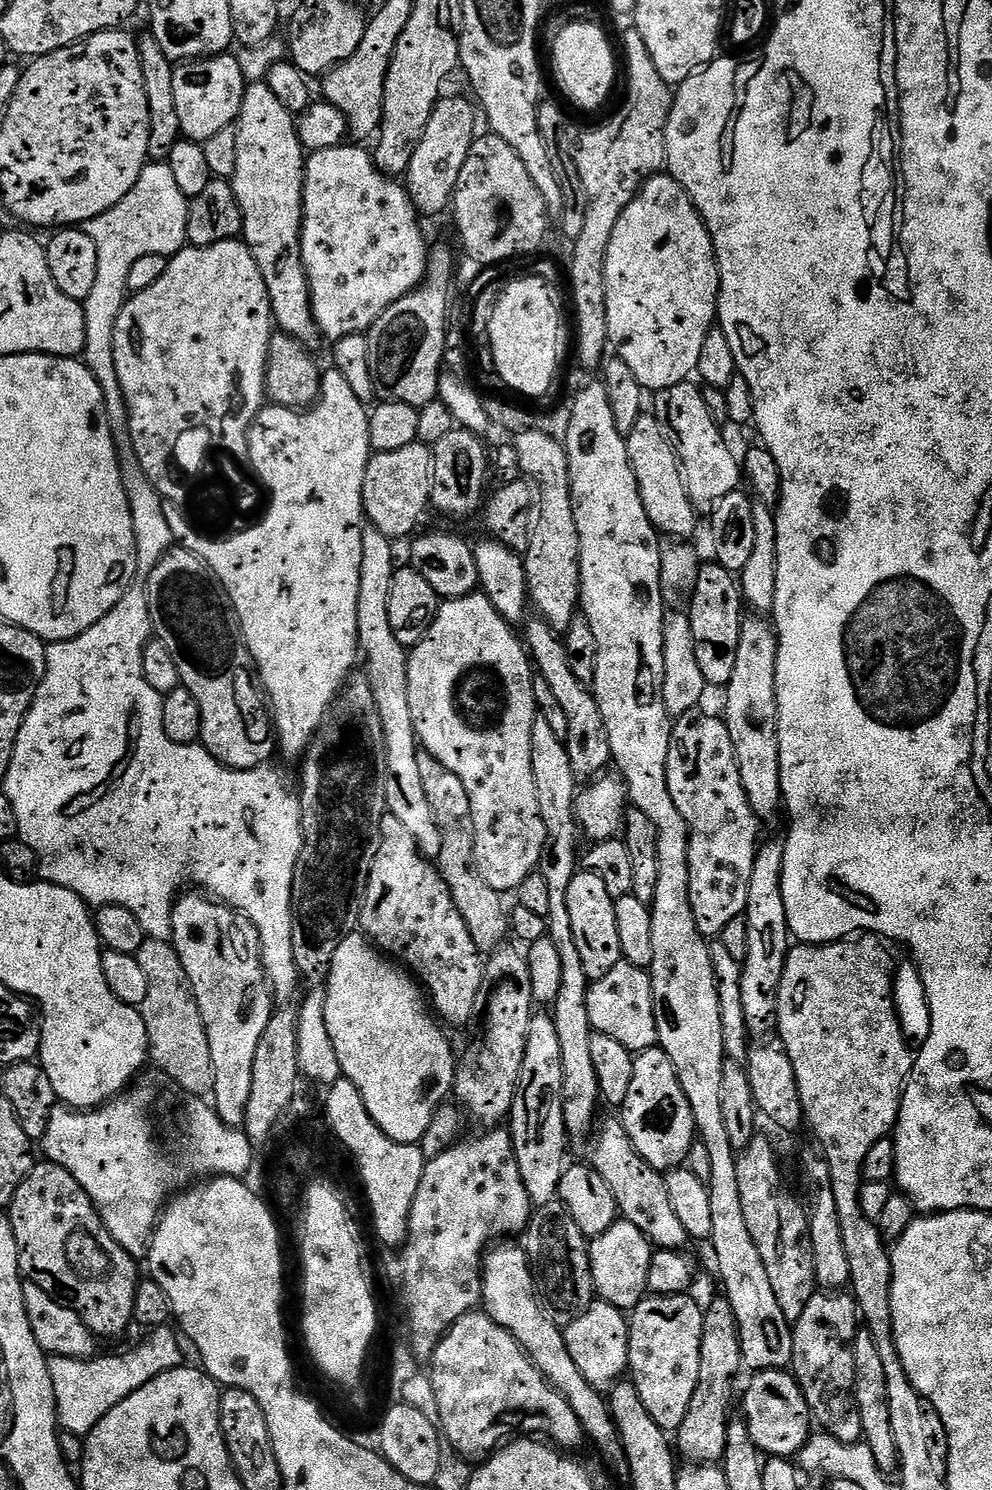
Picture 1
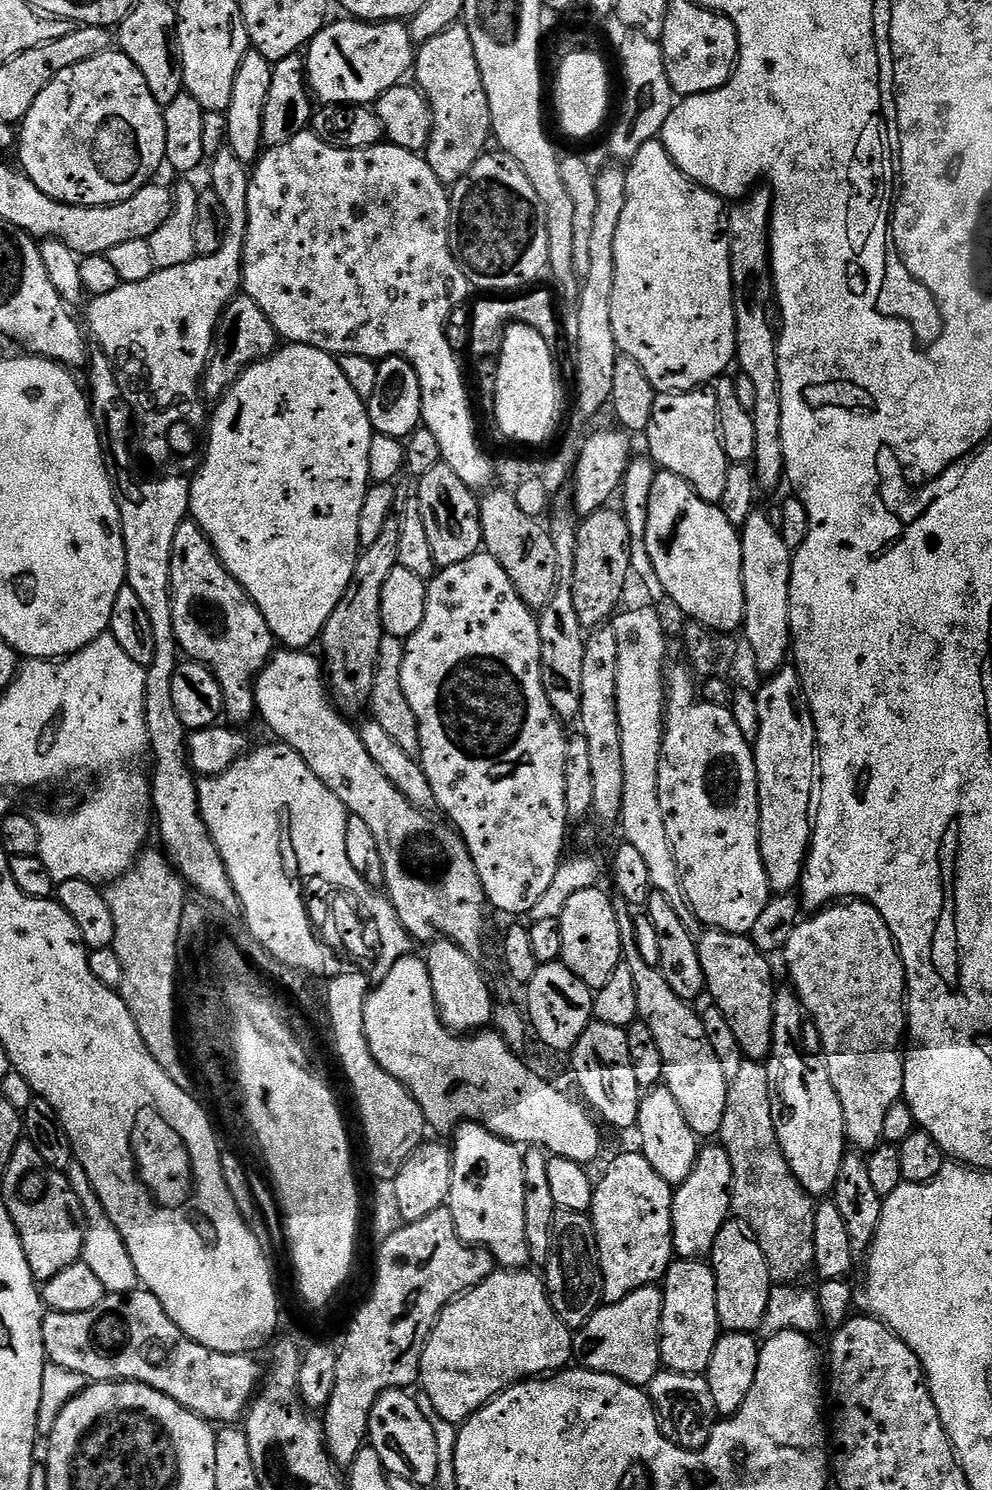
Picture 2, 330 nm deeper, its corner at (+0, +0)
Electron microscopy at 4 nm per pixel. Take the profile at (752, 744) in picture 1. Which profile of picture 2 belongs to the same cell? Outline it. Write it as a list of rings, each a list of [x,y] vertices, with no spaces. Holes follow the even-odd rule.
[[[763,510],[746,518],[739,529],[742,542],[742,578],[744,579],[744,627],[742,636],[748,639],[752,660],[761,677],[773,676],[790,660],[792,627],[790,626],[790,574],[793,549],[786,546],[777,521]]]

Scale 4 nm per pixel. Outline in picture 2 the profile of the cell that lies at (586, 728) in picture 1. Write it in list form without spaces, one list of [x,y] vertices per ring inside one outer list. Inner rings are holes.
[[[493,486],[479,497],[480,525],[482,526],[483,551],[498,558],[498,566],[510,574],[514,590],[526,602],[526,606],[539,610],[548,605],[560,582],[558,550],[554,550],[554,538],[537,517],[525,514],[518,507],[515,491],[503,486]]]

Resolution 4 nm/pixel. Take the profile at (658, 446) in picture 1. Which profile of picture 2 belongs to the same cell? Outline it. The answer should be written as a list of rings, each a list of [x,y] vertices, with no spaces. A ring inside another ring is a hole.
[[[657,471],[654,478],[654,484],[650,491],[649,500],[649,516],[646,520],[646,547],[650,559],[654,564],[655,573],[658,574],[659,581],[662,582],[662,588],[665,591],[669,601],[673,600],[686,615],[692,620],[697,620],[700,624],[705,624],[705,629],[711,630],[716,634],[732,634],[728,632],[739,633],[744,627],[744,579],[742,578],[742,542],[740,541],[740,533],[737,525],[730,522],[730,518],[726,518],[726,514],[720,509],[719,504],[711,504],[706,502],[700,495],[693,490],[690,482],[686,482],[682,478],[678,478],[678,474]]]

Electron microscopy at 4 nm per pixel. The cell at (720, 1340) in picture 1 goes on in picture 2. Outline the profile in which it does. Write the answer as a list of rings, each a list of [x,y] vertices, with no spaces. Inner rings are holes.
[[[730,1218],[724,1223],[722,1230],[718,1230],[710,1263],[718,1290],[721,1329],[724,1332],[759,1333],[764,1327],[766,1306],[770,1302],[774,1281],[766,1262],[766,1254],[762,1254],[762,1246],[756,1241],[756,1233],[745,1220]]]

